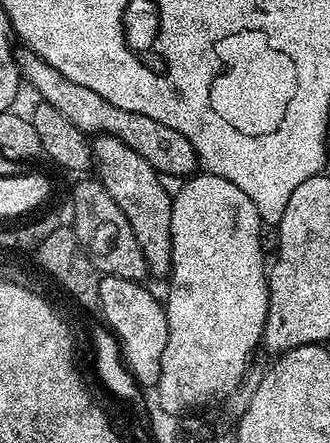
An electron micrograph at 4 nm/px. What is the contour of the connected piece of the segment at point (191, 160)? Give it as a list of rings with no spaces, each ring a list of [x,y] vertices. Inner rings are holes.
[[[27,48],[21,49],[16,54],[16,66],[20,69],[21,79],[28,82],[36,89],[36,98],[39,101],[50,104],[52,108],[58,108],[74,128],[89,136],[99,136],[109,134],[115,138],[120,138],[122,144],[130,144],[142,160],[146,160],[156,173],[170,173],[184,179],[197,173],[198,163],[194,144],[182,136],[174,128],[166,128],[166,124],[158,124],[158,120],[150,120],[150,116],[142,116],[142,112],[126,112],[126,108],[118,108],[115,104],[110,104],[110,100],[102,100],[98,92],[90,92],[90,88],[82,88],[80,84],[74,84],[72,80],[66,80],[62,72],[56,68],[50,68],[46,60],[42,60]]]

